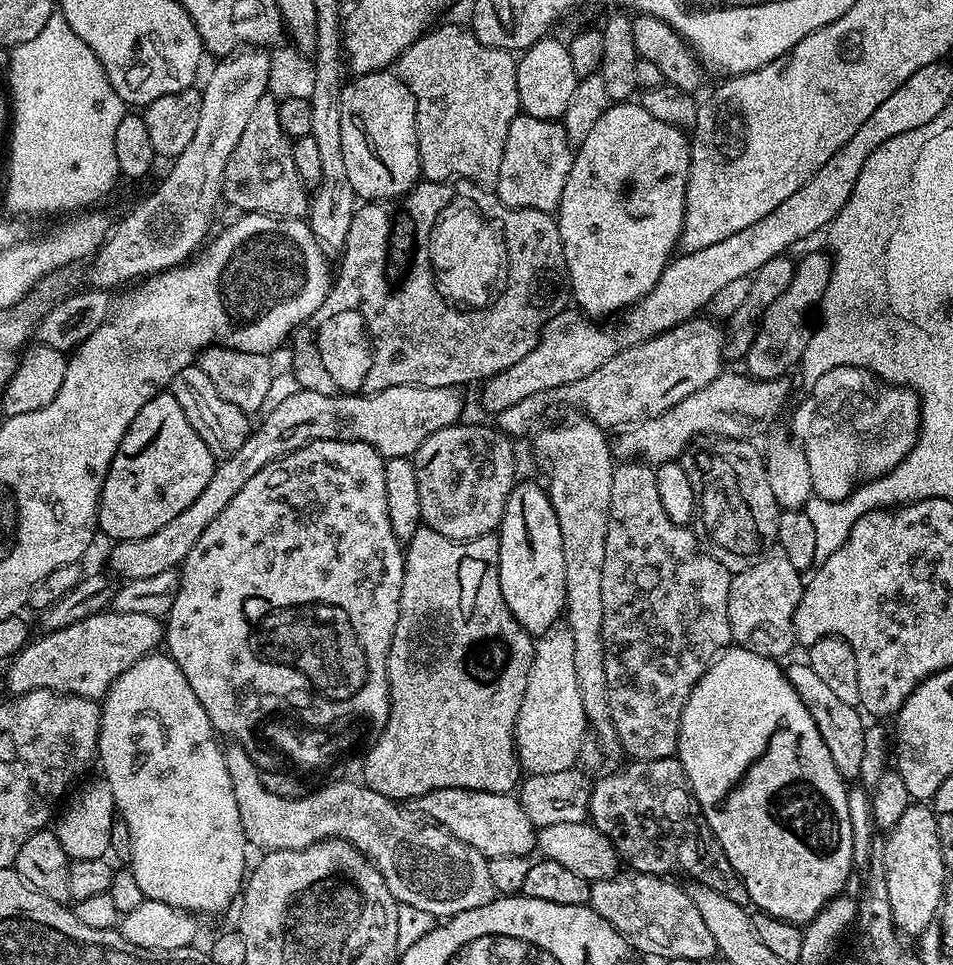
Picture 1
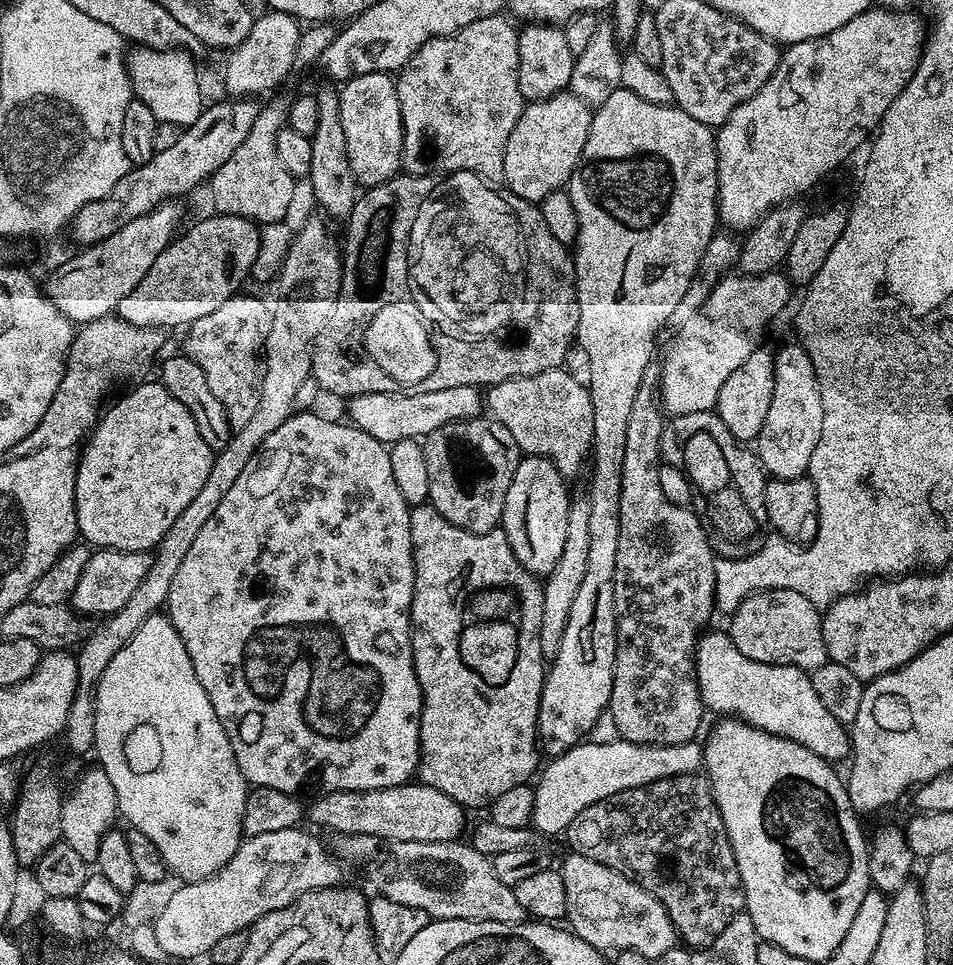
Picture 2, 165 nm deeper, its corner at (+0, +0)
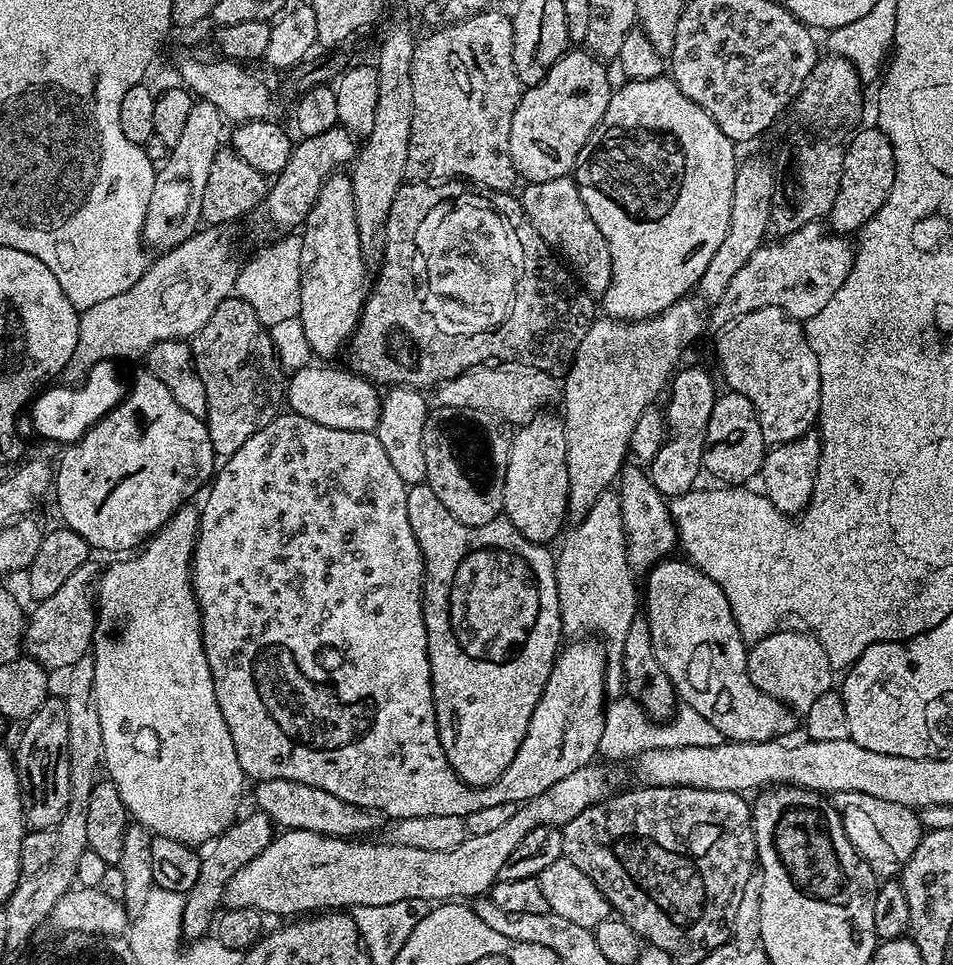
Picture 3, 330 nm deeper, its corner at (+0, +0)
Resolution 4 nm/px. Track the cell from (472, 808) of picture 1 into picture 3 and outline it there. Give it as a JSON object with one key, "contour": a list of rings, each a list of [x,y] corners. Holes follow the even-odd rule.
{"contour":[[[286,778],[261,780],[255,785],[255,807],[266,813],[277,829],[293,832],[310,830],[323,836],[343,836],[362,838],[366,832],[372,832],[382,823],[379,812],[371,808],[359,808],[350,802],[342,802],[327,790],[318,790],[318,786],[306,786],[306,782],[290,782]]]}

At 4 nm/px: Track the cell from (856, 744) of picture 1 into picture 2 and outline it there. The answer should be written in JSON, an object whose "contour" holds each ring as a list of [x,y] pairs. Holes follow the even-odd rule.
{"contour":[[[708,630],[701,635],[696,644],[696,681],[700,687],[700,697],[709,713],[720,712],[721,717],[744,720],[758,730],[766,730],[771,736],[785,736],[818,754],[818,758],[829,762],[847,761],[852,754],[852,737],[849,729],[818,698],[818,690],[814,690],[811,675],[798,666],[785,664],[767,664],[754,662],[754,658],[746,658],[738,646],[734,646],[731,635],[727,631],[712,632]]]}

